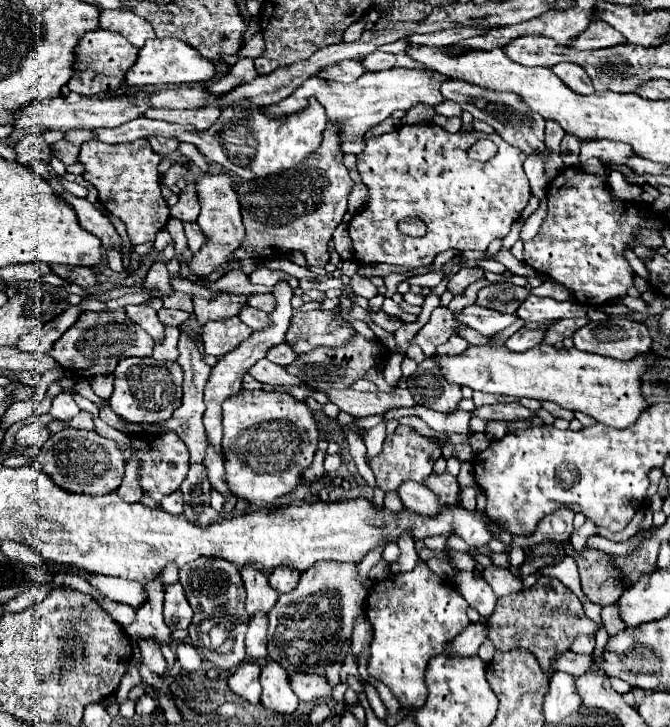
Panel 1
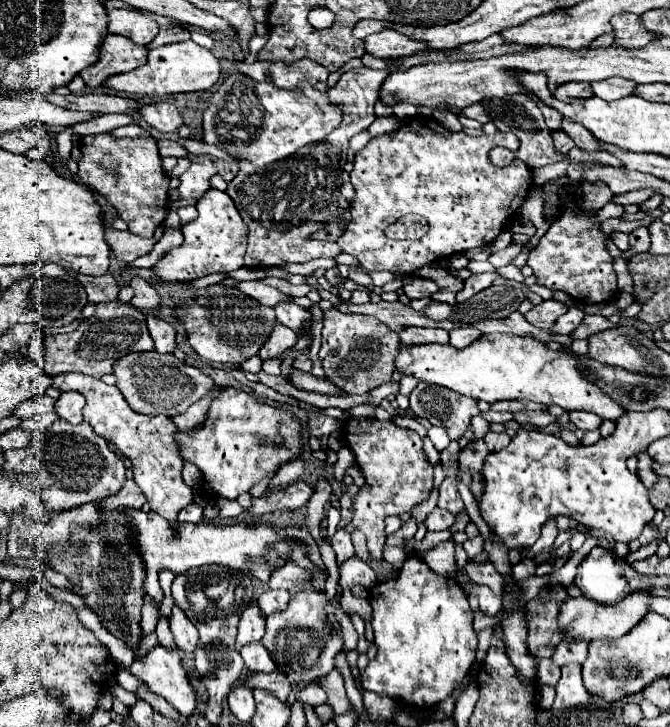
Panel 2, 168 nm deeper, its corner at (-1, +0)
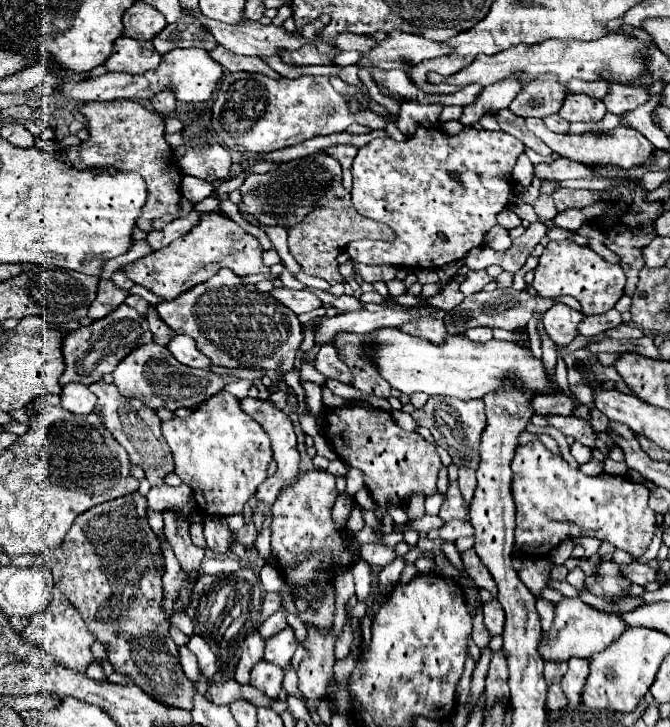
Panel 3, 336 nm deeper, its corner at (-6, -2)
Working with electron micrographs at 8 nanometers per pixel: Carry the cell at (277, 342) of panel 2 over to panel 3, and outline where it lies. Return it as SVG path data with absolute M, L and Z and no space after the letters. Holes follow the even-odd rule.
M246 397L240 401L241 408L244 408L252 418L256 418L256 422L260 422L264 426L264 430L268 432L270 440L272 440L272 450L274 450L274 460L278 464L278 470L274 476L266 478L260 488L256 490L256 498L266 502L266 504L274 504L278 492L282 488L288 488L296 482L296 478L300 476L300 454L296 448L296 432L294 432L294 424L288 418L288 414L284 414L280 408L274 406L274 402L270 398L266 400L258 400L258 398Z

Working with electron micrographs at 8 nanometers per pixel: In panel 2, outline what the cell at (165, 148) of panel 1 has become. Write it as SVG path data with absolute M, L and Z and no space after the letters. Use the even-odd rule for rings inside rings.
M165 102L145 104L139 112L149 126L153 126L161 132L175 132L183 124L183 118L177 112L177 108L171 106L171 104L165 104Z

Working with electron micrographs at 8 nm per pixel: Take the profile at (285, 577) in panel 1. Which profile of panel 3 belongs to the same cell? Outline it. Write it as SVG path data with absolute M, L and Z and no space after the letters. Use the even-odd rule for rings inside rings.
M280 606L280 610L276 610L274 614L270 614L258 628L258 632L264 636L264 638L270 638L272 634L280 632L282 628L286 626L286 608Z

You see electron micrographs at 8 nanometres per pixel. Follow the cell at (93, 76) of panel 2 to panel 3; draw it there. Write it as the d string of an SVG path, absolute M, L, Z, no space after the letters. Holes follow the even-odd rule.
M120 36L114 42L114 50L104 66L110 72L126 72L126 74L144 74L160 64L160 54L154 50L152 42L140 42L134 38Z

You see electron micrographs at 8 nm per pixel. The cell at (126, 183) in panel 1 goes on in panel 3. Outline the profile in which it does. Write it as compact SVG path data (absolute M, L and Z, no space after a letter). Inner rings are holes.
M114 100L114 102L90 102L80 106L80 112L88 120L90 138L80 146L68 146L68 160L78 170L130 170L144 178L148 186L148 200L142 208L142 216L136 226L144 232L152 230L152 222L166 214L178 212L180 200L180 180L182 172L178 168L174 150L164 140L164 118L156 112L150 112L138 102L132 100Z

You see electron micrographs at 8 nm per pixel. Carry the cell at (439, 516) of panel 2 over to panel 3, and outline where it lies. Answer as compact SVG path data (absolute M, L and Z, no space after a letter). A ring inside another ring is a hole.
M450 520L446 522L442 528L440 528L440 538L442 540L448 540L448 542L456 542L458 538L462 536L472 536L474 530L472 530L472 524L466 520Z

